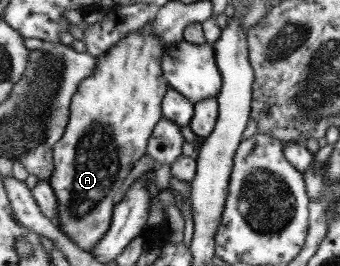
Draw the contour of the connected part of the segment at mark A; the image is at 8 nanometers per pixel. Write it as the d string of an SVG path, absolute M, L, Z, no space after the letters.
M151 22L145 23L145 27L137 29L129 33L127 37L121 38L113 47L108 49L108 52L104 55L104 59L96 65L96 71L93 72L92 76L89 76L87 80L83 81L80 85L79 91L73 96L72 99L72 115L69 120L69 129L65 130L64 136L56 143L54 148L54 174L50 179L50 184L53 186L55 193L58 197L58 214L60 219L58 219L57 225L63 233L67 234L67 237L71 241L75 241L79 247L84 250L93 250L95 247L104 240L105 235L112 228L112 221L114 216L115 207L115 195L125 191L125 181L127 177L131 175L133 167L137 165L137 161L146 155L145 153L145 143L148 143L147 139L150 139L152 133L151 129L156 127L157 119L162 117L162 113L159 113L159 103L163 103L163 97L168 89L168 82L163 76L163 55L164 55L164 45L161 43L160 38L151 31Z

